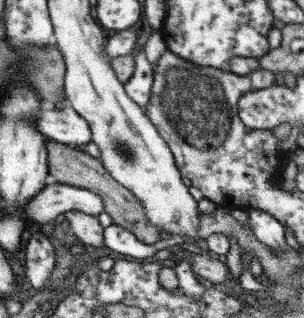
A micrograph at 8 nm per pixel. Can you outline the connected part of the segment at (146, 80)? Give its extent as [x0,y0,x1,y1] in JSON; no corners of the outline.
[123,50,152,109]

